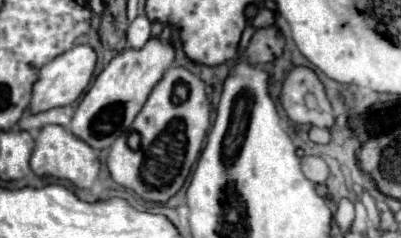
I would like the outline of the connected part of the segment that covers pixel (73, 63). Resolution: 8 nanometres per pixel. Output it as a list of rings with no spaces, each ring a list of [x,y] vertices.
[[[82,44],[82,46],[70,48],[68,52],[60,54],[58,58],[54,58],[46,66],[42,66],[38,70],[38,80],[34,82],[34,88],[32,88],[32,100],[30,100],[28,110],[32,114],[40,114],[42,110],[52,110],[58,106],[74,104],[80,98],[80,94],[86,90],[86,86],[94,74],[94,64],[96,64],[94,50],[88,44]]]

